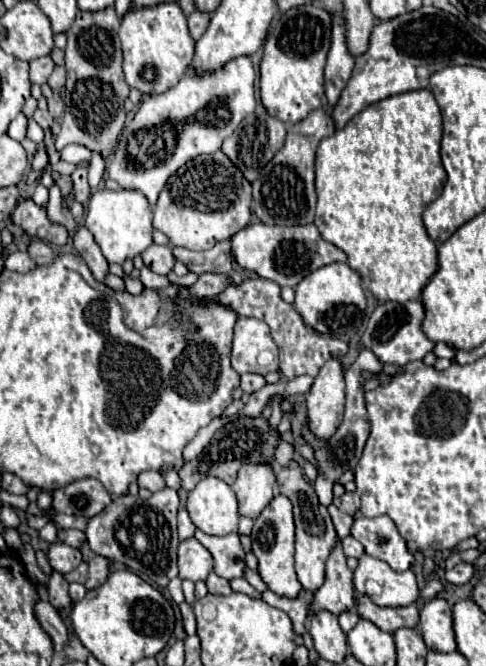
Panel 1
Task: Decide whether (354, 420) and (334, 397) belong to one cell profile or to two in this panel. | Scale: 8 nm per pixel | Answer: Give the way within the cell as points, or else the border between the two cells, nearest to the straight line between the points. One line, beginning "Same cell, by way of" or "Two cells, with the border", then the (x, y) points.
Two cells, with the border (306, 429), (319, 441), (327, 442), (333, 438), (344, 417), (346, 405), (345, 374)

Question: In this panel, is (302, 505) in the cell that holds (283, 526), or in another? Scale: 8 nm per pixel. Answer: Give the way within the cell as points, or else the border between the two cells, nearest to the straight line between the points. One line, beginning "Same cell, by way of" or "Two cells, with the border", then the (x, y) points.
Two cells, with the border (276, 493), (288, 496), (291, 503), (293, 503), (296, 527), (295, 571), (297, 579), (302, 585), (302, 591)

